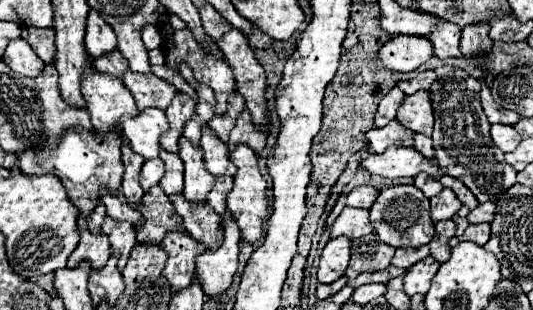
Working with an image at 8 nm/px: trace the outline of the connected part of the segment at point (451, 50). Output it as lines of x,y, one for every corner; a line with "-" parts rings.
443,21
443,25
439,25
439,33
435,33
435,37
429,39
435,45
435,55
439,59
447,59
447,57
463,57
459,51
459,37
461,37
461,27

